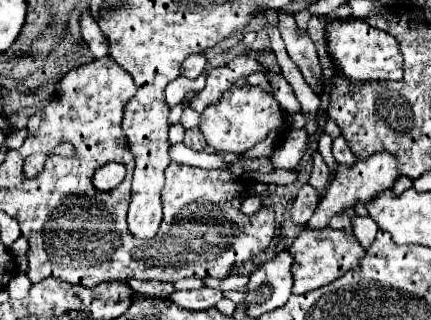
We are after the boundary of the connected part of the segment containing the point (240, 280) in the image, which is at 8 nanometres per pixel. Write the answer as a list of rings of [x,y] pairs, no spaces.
[[[230,275],[222,281],[206,279],[208,287],[216,287],[220,291],[248,291],[248,275]]]

